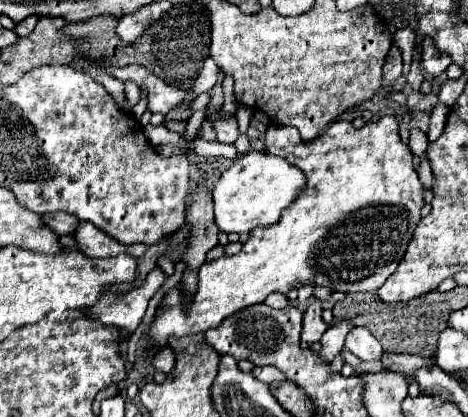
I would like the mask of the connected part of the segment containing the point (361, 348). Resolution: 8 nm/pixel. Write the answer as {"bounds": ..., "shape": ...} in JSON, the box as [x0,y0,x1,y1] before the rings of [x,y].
{"bounds":[345,328,381,362],"shape":[[[353,328],[347,334],[345,340],[345,348],[349,348],[359,360],[369,362],[369,360],[381,360],[381,344],[377,338],[371,336],[371,332],[367,328]]]}

